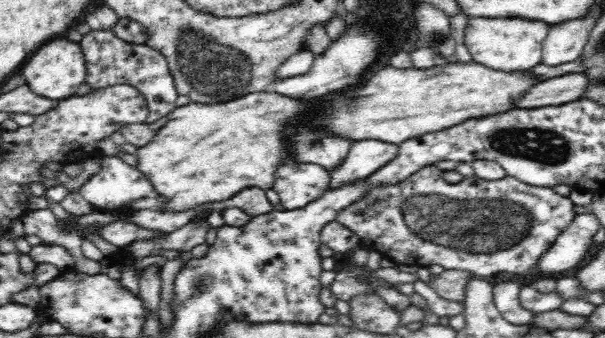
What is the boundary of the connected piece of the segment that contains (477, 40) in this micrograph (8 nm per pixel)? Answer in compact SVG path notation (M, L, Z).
M472 17L467 24L463 43L472 54L472 61L492 67L496 71L526 71L541 63L543 41L550 27L544 25L544 21L528 21L518 17L516 19Z

